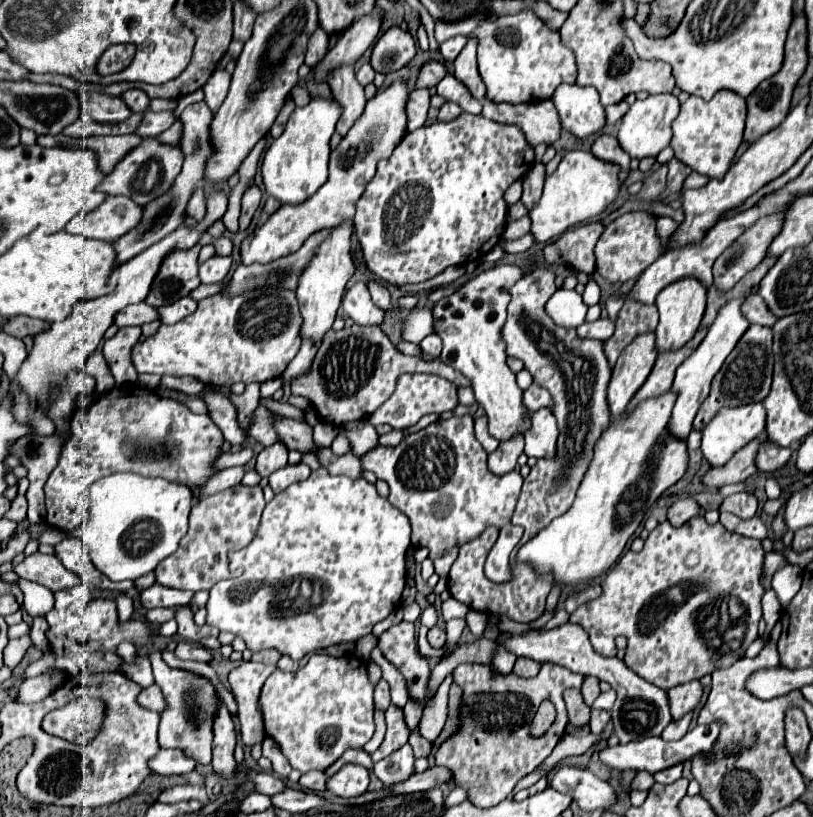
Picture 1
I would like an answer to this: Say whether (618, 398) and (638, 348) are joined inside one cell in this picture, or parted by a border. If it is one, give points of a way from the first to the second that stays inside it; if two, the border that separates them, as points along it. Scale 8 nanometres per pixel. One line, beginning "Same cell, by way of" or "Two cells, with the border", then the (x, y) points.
Same cell, by way of (618, 386)

